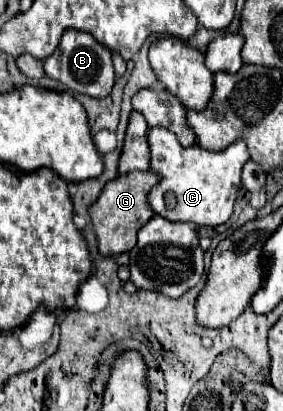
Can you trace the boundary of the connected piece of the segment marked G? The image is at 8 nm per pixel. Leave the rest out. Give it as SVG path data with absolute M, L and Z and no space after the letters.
M134 171L134 173L126 173L122 177L116 177L114 181L110 181L100 197L94 201L94 205L90 205L88 215L92 219L92 227L98 239L98 251L104 257L112 257L118 253L128 253L134 245L136 245L136 233L142 225L146 225L152 217L152 211L146 203L146 197L150 193L150 189L160 181L160 177L152 171Z

